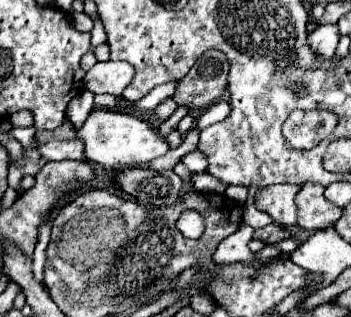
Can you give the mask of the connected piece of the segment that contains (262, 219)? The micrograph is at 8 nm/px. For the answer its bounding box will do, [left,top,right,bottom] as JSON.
[243,188,273,229]

